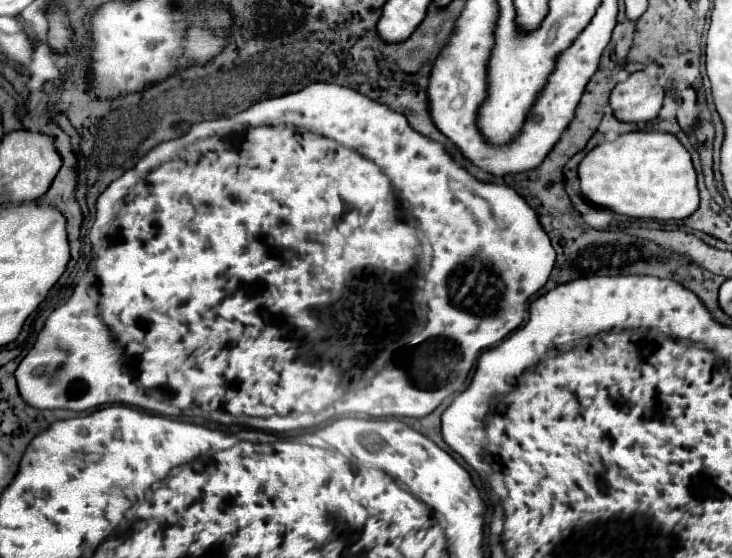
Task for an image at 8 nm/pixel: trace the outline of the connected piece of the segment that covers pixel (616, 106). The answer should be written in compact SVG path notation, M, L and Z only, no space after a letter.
M638 71L614 87L610 105L618 121L648 123L658 117L662 99L664 89L660 87L660 83Z

